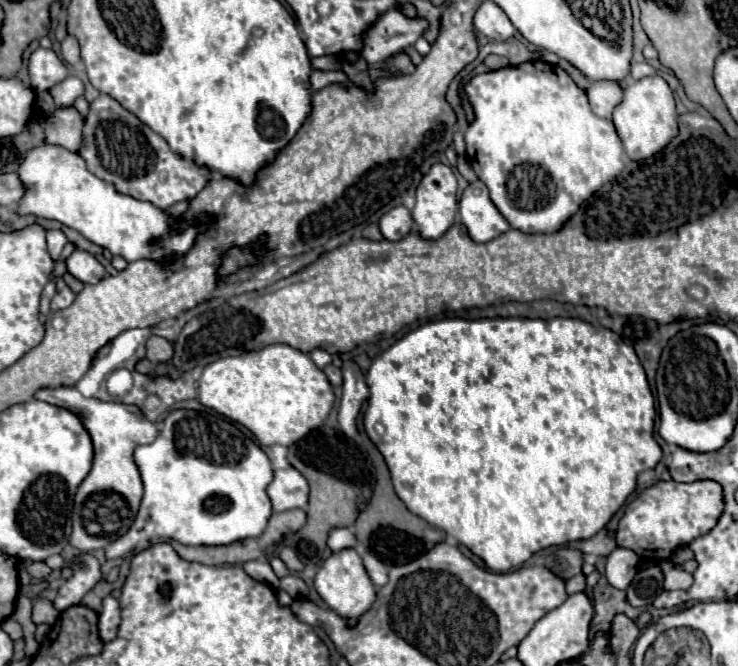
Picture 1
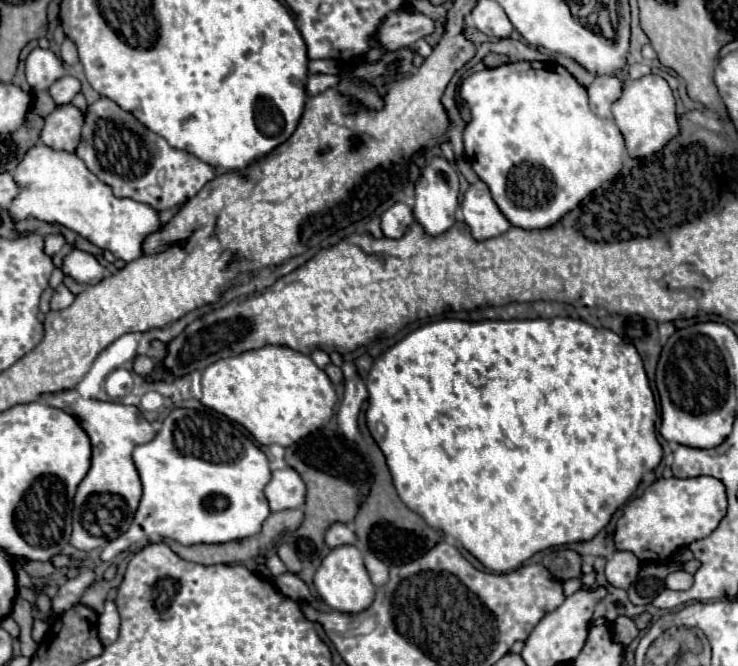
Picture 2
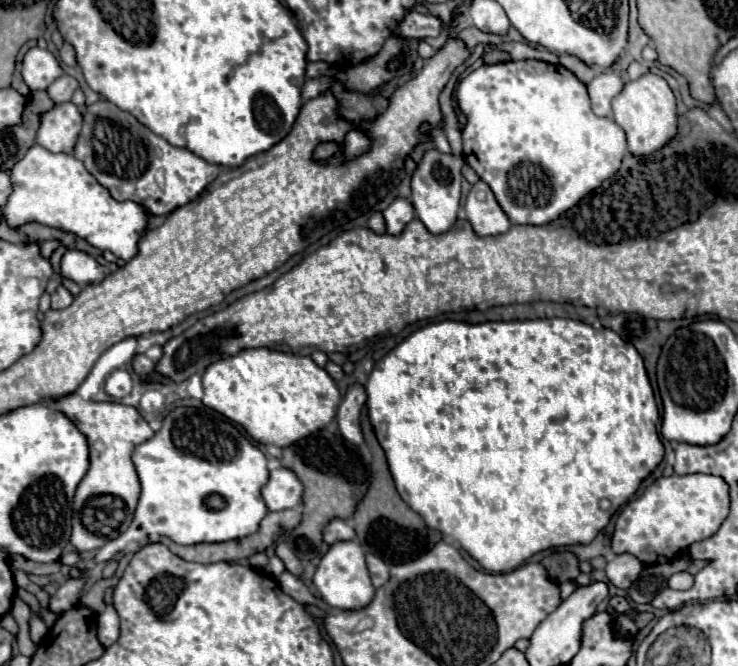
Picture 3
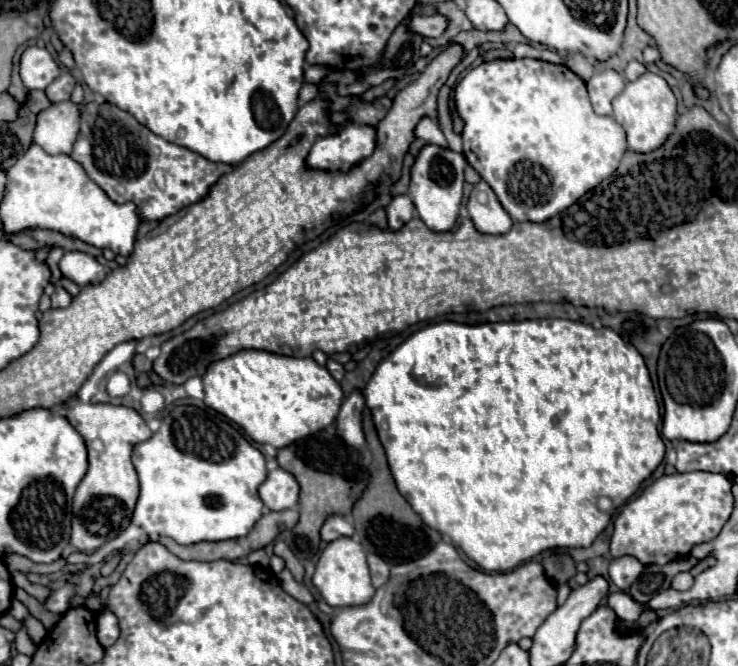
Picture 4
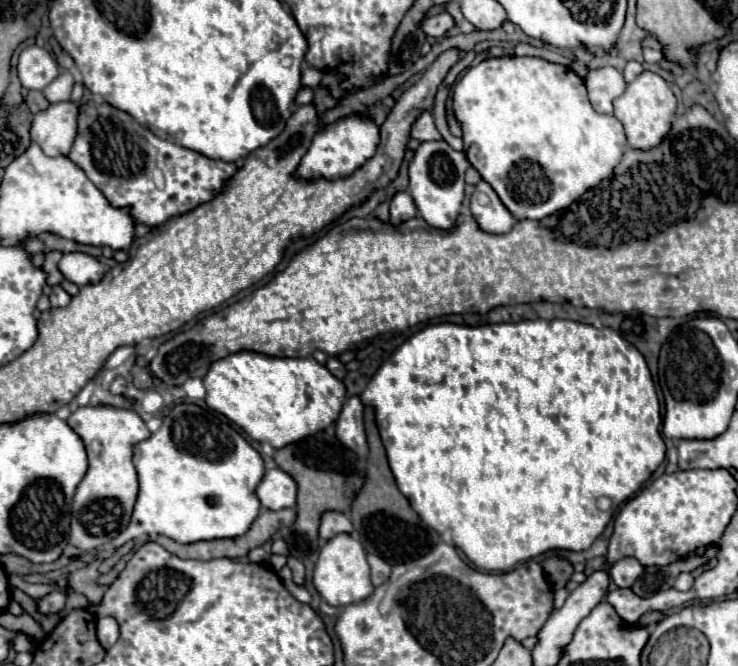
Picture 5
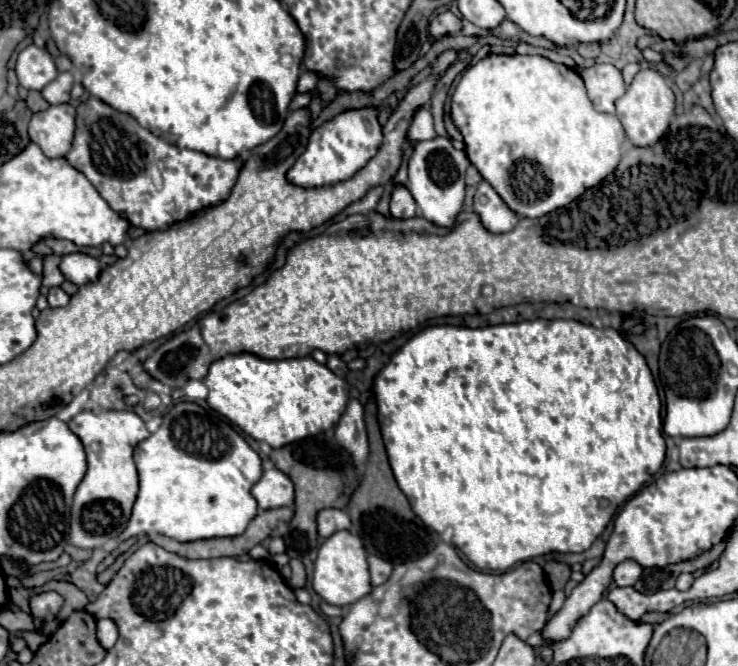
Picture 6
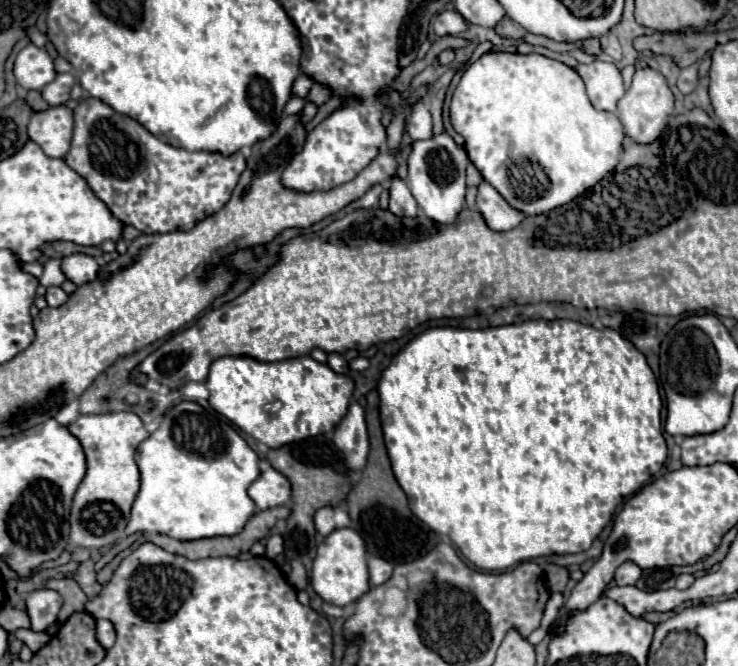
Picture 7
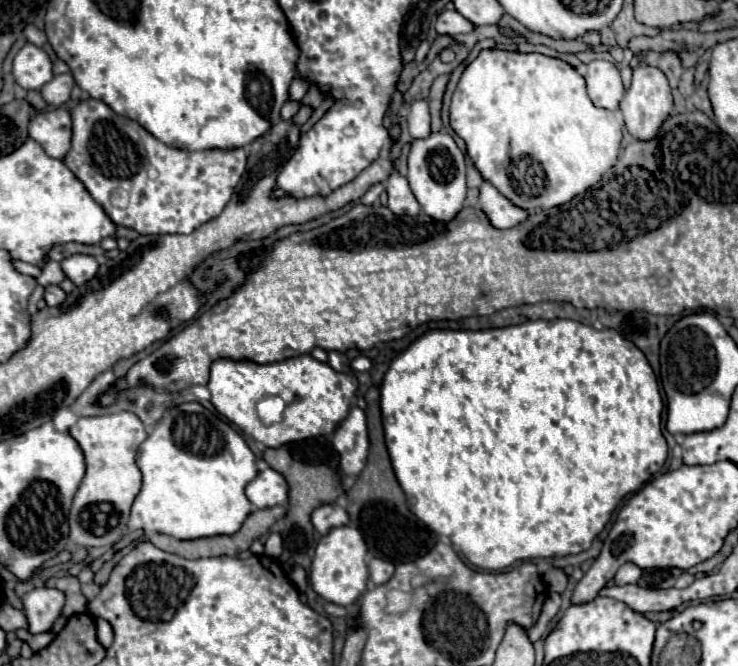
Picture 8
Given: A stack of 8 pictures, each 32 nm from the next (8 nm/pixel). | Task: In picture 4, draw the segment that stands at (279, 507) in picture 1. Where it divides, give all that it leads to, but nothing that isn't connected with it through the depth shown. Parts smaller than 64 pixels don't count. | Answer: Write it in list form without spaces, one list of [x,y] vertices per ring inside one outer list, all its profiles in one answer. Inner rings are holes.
[[[284,468],[268,472],[266,482],[260,486],[260,498],[268,510],[286,510],[298,506],[300,484]]]

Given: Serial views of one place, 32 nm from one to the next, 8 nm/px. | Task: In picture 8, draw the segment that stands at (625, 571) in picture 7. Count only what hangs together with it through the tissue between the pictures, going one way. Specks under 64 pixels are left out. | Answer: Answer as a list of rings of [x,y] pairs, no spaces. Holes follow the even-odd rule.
[[[628,562],[628,564],[622,564],[622,566],[618,568],[618,572],[616,572],[616,576],[614,576],[614,582],[616,582],[618,586],[636,584],[638,578],[640,578],[640,574],[642,574],[642,570],[640,570],[636,564]]]

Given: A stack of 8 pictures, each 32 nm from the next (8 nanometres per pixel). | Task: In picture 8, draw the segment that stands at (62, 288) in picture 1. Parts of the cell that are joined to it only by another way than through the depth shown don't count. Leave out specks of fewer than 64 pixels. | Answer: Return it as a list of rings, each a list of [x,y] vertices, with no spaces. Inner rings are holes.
[[[48,286],[44,292],[44,300],[48,306],[60,306],[66,300],[66,292],[60,286]]]

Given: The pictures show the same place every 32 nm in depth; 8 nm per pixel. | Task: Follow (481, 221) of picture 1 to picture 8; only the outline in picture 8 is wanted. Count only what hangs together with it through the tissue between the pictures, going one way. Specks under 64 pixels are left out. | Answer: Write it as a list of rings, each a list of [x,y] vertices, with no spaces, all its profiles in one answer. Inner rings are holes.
[[[482,182],[480,186],[480,194],[478,194],[478,202],[482,212],[488,216],[490,224],[494,228],[506,230],[506,228],[514,228],[518,226],[522,220],[528,218],[528,212],[514,206],[508,198],[504,198],[490,182]]]

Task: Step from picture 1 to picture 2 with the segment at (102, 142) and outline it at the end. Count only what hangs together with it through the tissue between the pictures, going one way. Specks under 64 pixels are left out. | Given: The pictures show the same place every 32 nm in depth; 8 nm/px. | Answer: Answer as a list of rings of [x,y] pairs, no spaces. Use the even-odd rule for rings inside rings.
[[[98,98],[92,106],[88,106],[82,140],[76,154],[84,160],[92,174],[112,186],[116,196],[150,204],[158,212],[188,202],[218,172],[194,156],[172,148],[162,136],[138,122],[134,114],[122,110],[108,98]]]

